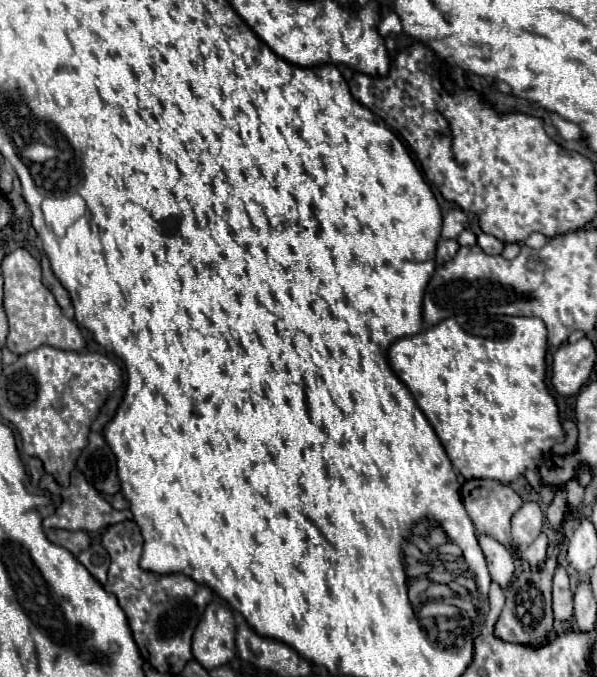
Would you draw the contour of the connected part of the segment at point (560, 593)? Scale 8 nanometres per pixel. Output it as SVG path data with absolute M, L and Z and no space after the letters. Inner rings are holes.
M563 566L557 568L553 578L553 614L555 620L569 620L573 616L573 592L569 588L569 576Z

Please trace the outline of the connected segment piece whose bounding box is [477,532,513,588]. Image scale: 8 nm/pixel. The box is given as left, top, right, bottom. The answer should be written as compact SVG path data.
M479 532L477 540L479 540L479 546L481 546L481 550L483 550L485 558L487 558L491 578L495 582L499 582L501 588L507 588L507 584L511 580L511 574L513 574L513 560L511 560L509 550L501 542L497 542L493 536L485 534L485 532Z

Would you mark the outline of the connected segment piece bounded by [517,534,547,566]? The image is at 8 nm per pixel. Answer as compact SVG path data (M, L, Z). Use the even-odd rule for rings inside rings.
M541 534L541 536L537 536L537 540L525 552L517 552L517 554L533 566L541 566L543 560L545 560L545 552L547 552L547 536Z

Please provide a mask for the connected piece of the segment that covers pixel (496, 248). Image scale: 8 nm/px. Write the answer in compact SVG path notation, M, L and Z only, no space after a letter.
M481 232L479 236L477 236L477 244L481 246L481 250L485 252L485 254L501 254L503 252L503 242L501 240L497 240L495 236L489 236L489 234L485 234L485 232Z

